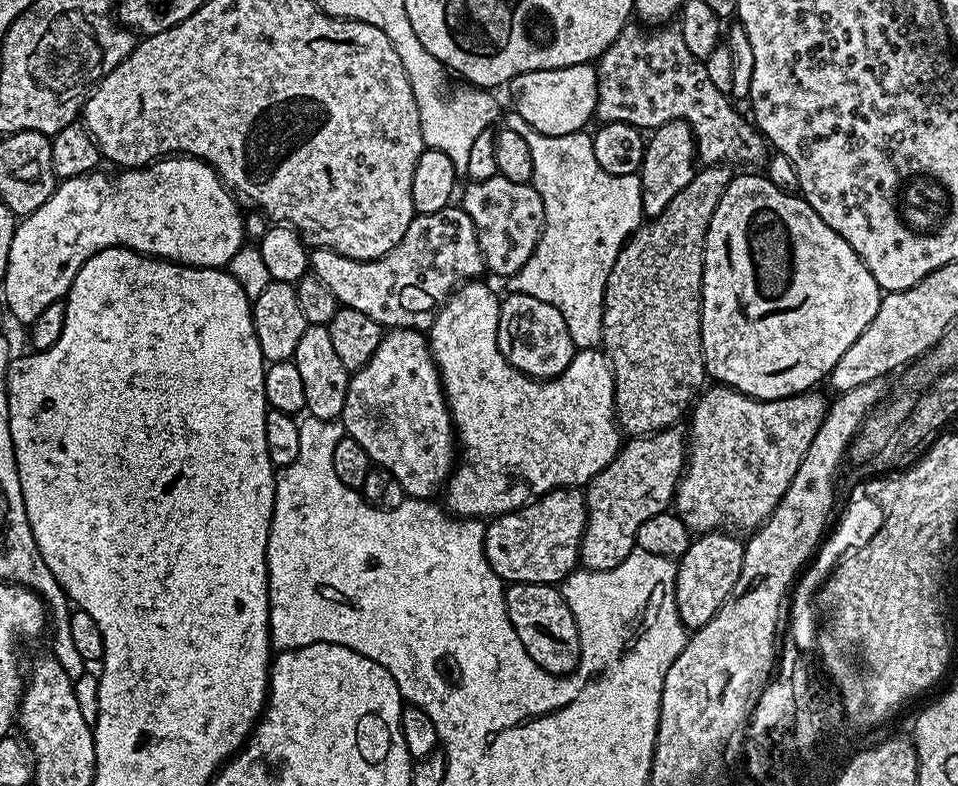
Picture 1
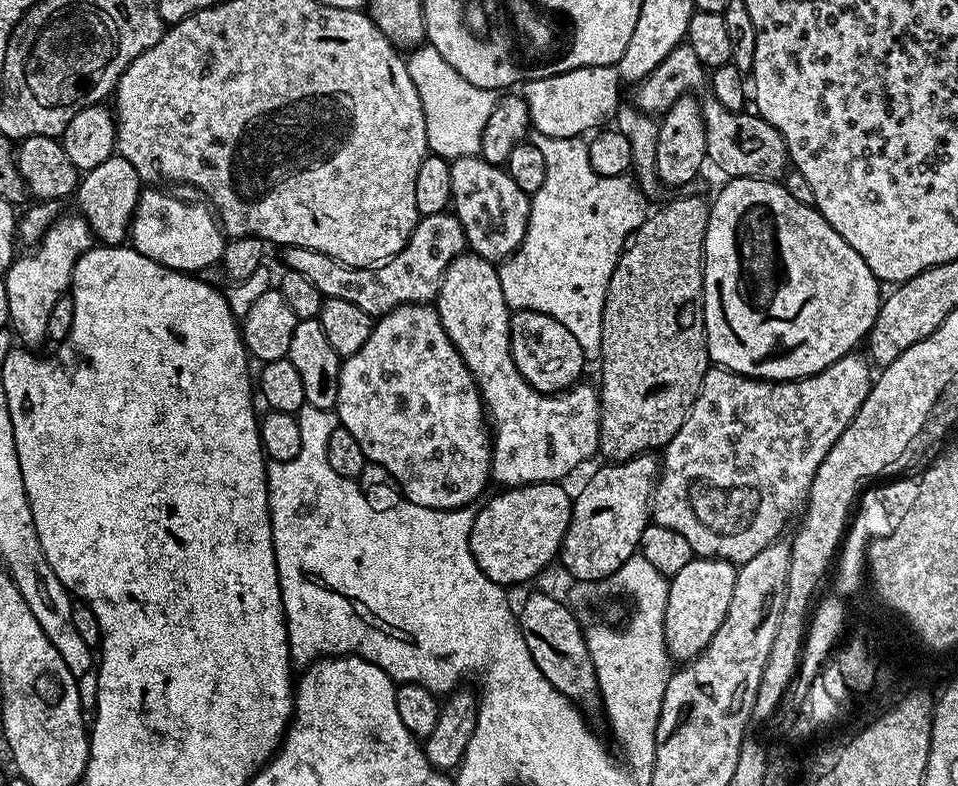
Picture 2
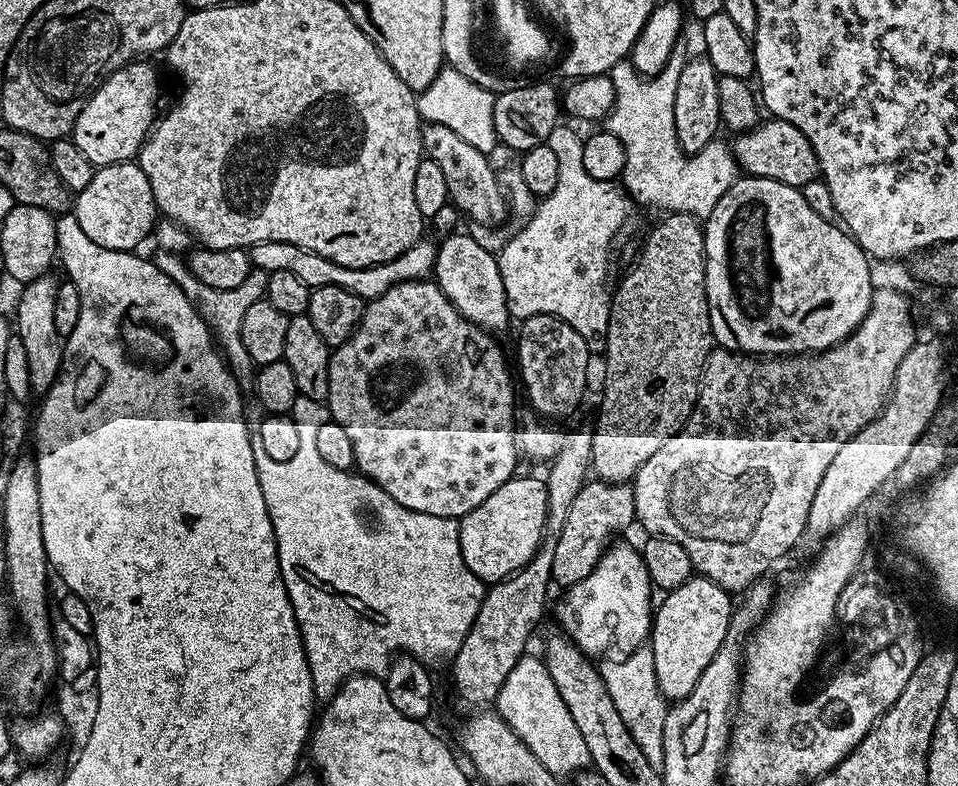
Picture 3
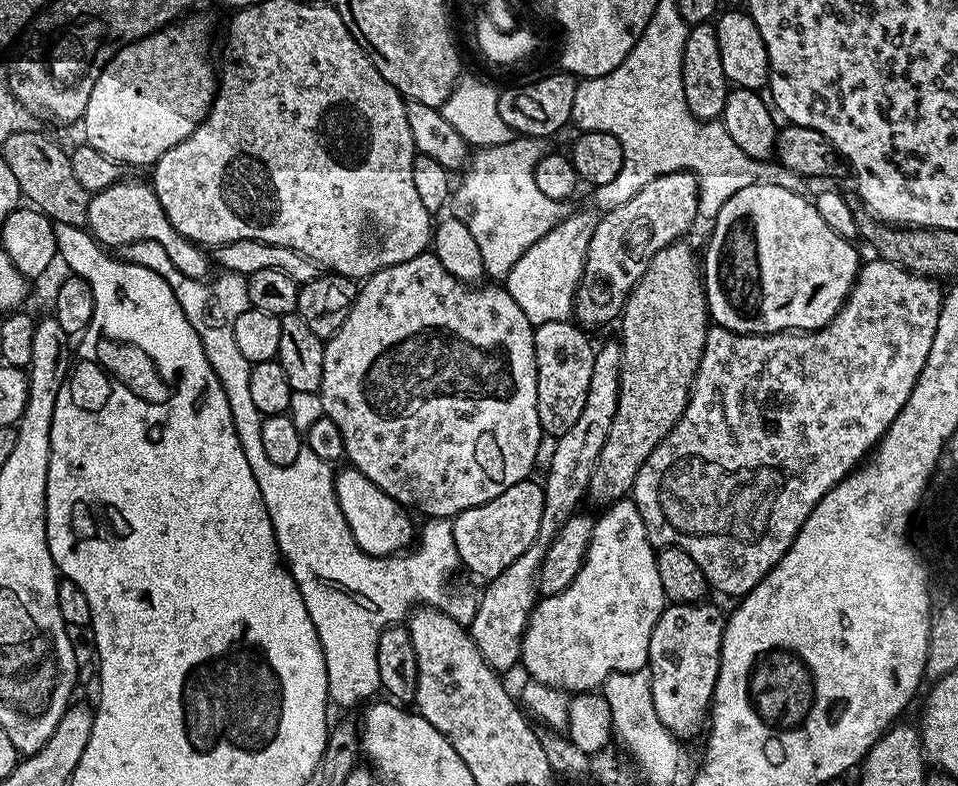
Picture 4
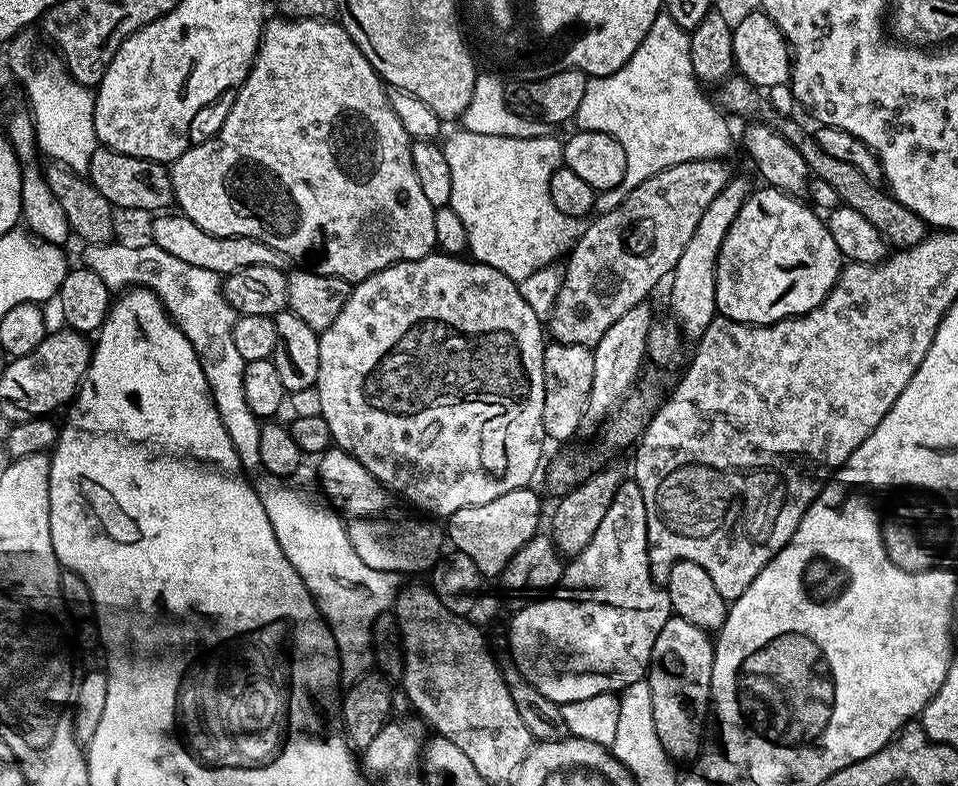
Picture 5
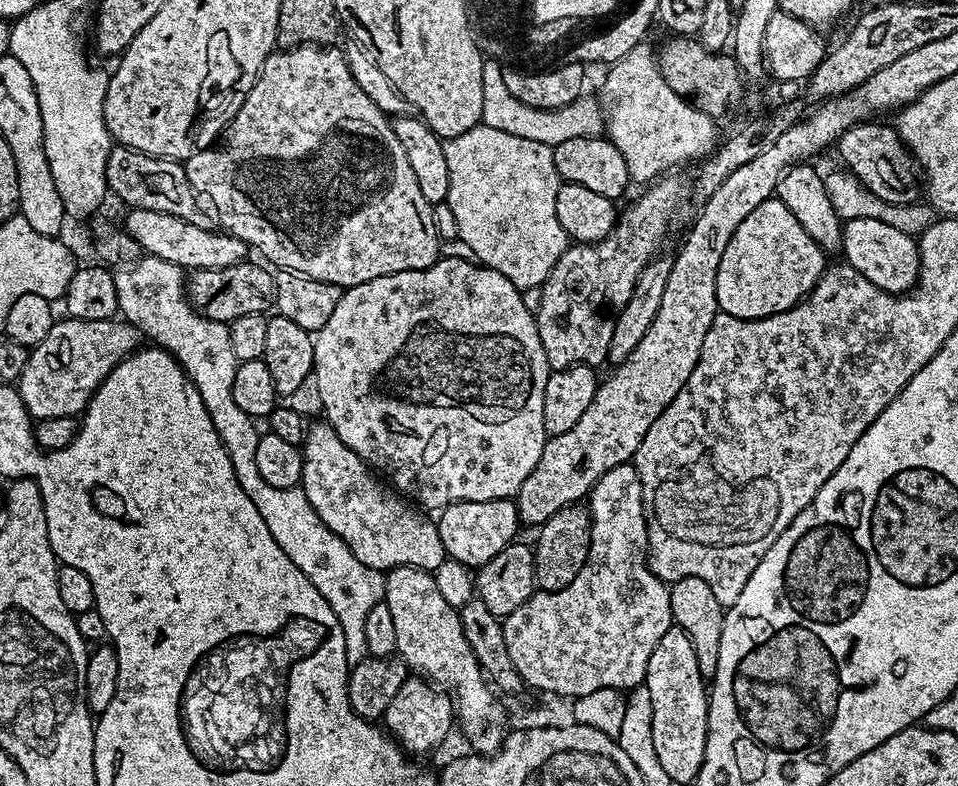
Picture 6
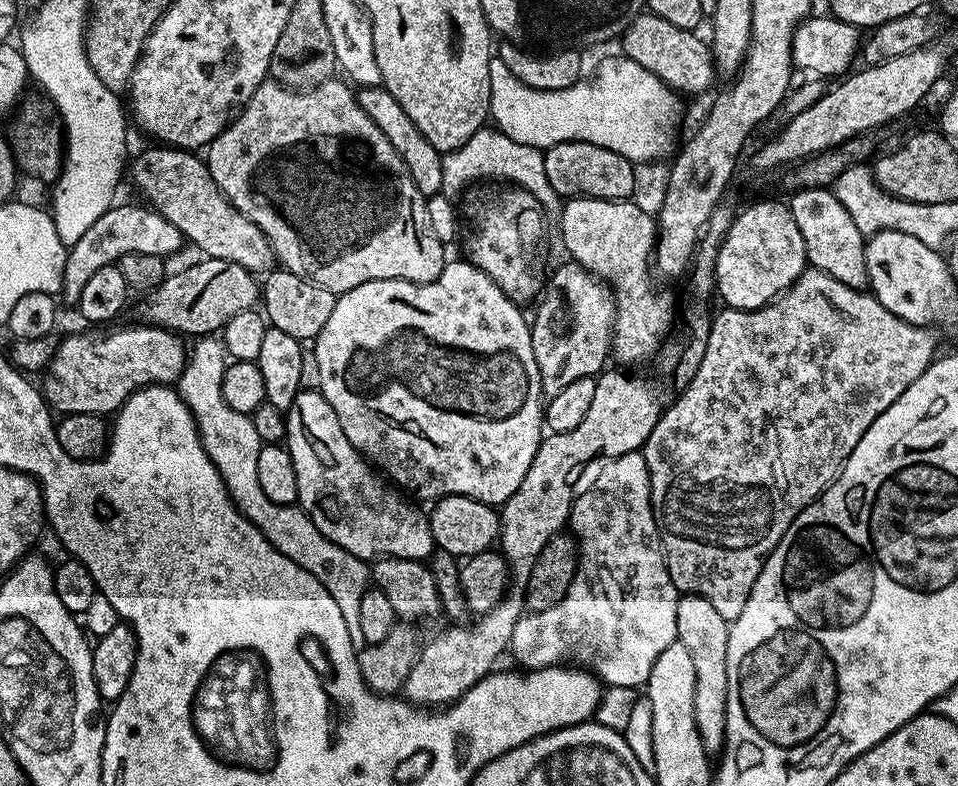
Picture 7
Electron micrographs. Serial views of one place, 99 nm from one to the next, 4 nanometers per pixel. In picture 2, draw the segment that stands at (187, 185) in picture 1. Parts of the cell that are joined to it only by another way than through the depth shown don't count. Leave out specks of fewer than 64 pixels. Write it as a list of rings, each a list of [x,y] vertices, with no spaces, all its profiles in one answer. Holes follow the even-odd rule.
[[[148,186],[141,191],[131,221],[131,247],[163,268],[173,268],[176,272],[200,274],[211,264],[219,265],[226,237],[213,209],[207,203],[191,204],[172,192],[160,190],[156,186]],[[80,214],[57,217],[45,234],[25,256],[17,255],[8,271],[3,273],[2,281],[6,286],[9,303],[8,324],[15,339],[24,346],[45,343],[48,340],[50,310],[54,302],[62,298],[72,287],[72,275],[78,258],[93,247],[94,237],[91,227]]]

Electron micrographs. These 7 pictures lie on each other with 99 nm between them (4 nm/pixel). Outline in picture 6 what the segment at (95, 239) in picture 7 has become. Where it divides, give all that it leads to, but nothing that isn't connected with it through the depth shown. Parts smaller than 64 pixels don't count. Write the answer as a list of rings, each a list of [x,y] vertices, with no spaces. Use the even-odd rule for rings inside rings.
[[[141,208],[131,209],[127,213],[128,235],[134,237],[141,244],[143,251],[149,256],[157,256],[166,262],[174,262],[174,266],[185,270],[205,268],[225,268],[241,263],[244,256],[250,252],[250,246],[242,238],[231,236],[229,232],[215,230],[207,232],[196,220],[183,220],[174,214],[162,214],[158,210],[142,210]]]

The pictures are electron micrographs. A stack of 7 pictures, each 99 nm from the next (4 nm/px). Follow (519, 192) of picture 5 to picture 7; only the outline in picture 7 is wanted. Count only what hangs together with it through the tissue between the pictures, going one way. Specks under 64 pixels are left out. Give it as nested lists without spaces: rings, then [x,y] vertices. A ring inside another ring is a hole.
[[[485,126],[476,131],[462,147],[443,155],[441,193],[451,198],[459,197],[480,178],[494,178],[496,182],[511,184],[534,194],[545,211],[557,211],[562,198],[546,177],[544,152],[525,143],[514,142],[499,129]]]

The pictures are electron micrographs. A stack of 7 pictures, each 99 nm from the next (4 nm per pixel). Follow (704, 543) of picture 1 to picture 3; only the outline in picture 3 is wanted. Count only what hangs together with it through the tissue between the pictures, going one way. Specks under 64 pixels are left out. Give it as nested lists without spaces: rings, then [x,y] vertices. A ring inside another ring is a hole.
[[[693,574],[689,580],[682,582],[682,586],[671,589],[665,596],[668,597],[661,604],[659,601],[654,608],[650,647],[654,658],[654,674],[660,692],[665,701],[675,702],[686,698],[686,694],[694,690],[698,678],[702,678],[702,670],[706,670],[706,666],[710,666],[710,662],[714,659],[714,654],[718,654],[730,626],[730,618],[734,611],[734,596],[722,586],[699,574]]]

